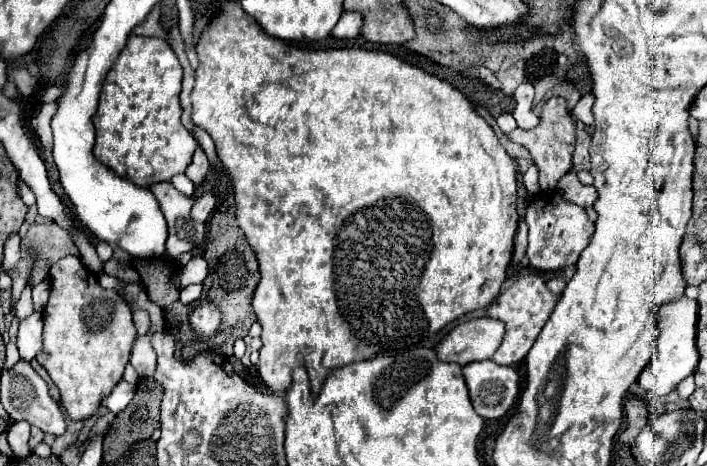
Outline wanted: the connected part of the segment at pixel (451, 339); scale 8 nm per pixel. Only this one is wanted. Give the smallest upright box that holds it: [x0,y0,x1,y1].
[436,318,506,364]

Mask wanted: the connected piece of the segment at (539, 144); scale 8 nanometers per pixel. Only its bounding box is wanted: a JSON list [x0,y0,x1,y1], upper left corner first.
[508,96,576,190]

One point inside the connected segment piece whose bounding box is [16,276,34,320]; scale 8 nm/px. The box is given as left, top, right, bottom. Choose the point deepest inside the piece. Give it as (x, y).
(24, 306)

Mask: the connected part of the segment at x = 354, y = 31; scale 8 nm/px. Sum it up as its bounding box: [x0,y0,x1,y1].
[332,12,362,40]

